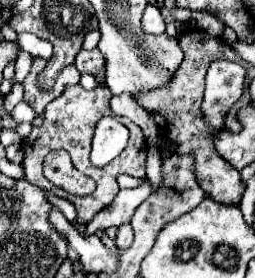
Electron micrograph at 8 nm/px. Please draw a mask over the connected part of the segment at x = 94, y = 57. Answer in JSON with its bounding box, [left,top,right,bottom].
[75,50,105,86]

